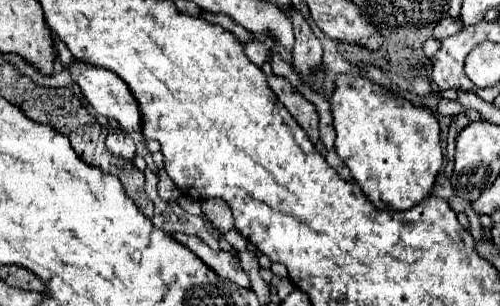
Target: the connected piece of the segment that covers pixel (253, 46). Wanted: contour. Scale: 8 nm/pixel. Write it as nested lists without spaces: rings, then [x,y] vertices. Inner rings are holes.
[[[249,41],[249,43],[245,43],[245,53],[247,53],[247,57],[249,57],[257,67],[263,67],[263,63],[267,61],[269,49],[267,49],[267,45],[261,43],[261,41]]]

